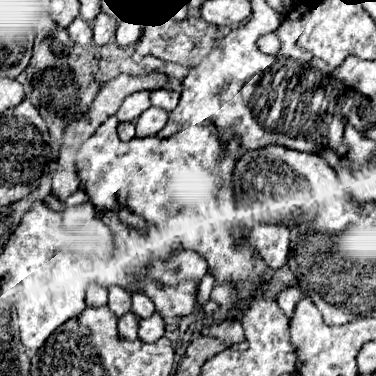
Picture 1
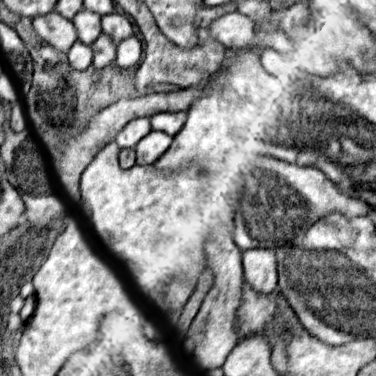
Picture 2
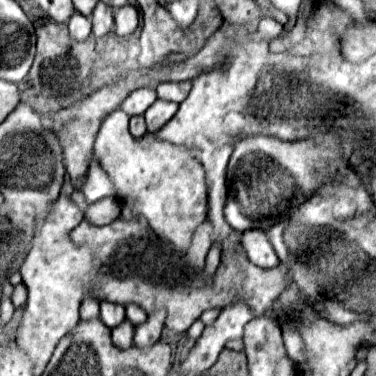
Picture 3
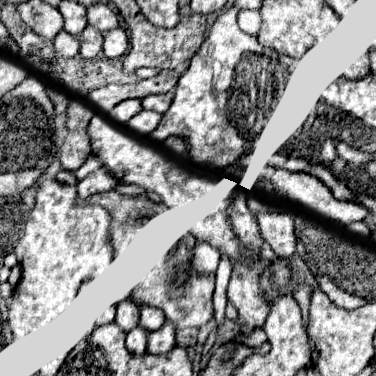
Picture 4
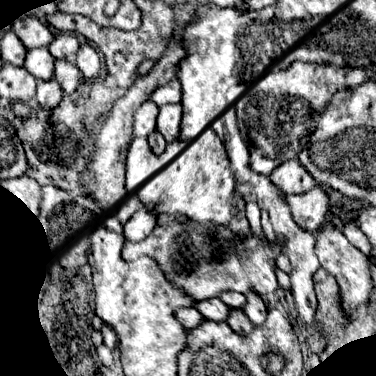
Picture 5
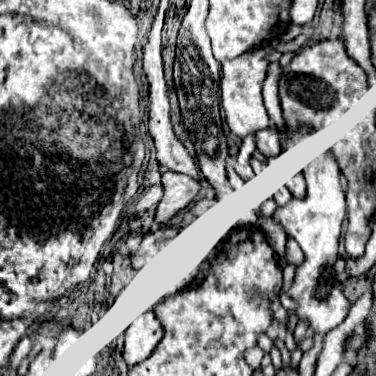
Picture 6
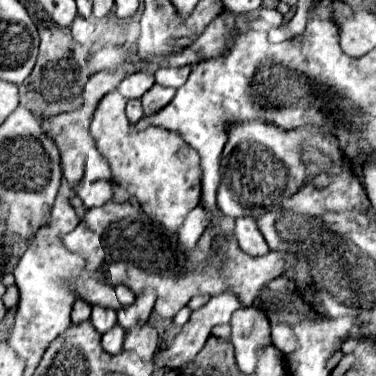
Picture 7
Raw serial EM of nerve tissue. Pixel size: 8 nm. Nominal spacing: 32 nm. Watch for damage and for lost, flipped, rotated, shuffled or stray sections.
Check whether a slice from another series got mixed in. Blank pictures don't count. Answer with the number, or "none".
6

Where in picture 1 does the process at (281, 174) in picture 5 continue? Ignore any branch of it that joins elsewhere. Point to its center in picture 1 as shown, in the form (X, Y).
(272, 243)

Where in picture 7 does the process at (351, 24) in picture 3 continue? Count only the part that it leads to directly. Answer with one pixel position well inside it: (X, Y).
(359, 33)

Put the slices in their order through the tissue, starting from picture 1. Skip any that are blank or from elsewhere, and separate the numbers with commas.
1, 4, 2, 5, 3, 7

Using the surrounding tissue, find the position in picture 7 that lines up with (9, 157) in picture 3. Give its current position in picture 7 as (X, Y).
(7, 159)

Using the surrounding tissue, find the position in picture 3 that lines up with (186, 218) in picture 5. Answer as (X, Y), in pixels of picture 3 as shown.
(148, 227)

